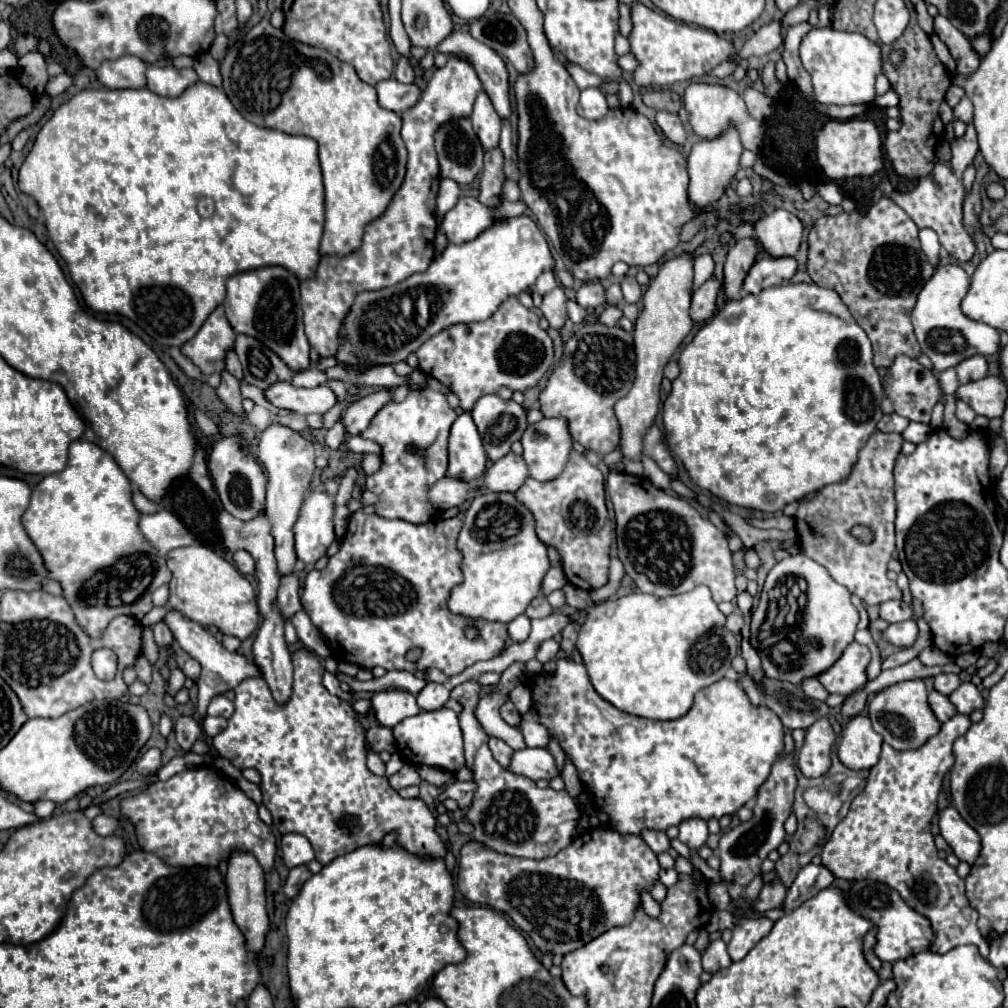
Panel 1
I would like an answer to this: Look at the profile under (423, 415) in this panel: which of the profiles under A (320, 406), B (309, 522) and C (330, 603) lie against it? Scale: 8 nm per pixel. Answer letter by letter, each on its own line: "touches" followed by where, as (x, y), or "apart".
A: apart
B: apart
C: touches (405, 520)

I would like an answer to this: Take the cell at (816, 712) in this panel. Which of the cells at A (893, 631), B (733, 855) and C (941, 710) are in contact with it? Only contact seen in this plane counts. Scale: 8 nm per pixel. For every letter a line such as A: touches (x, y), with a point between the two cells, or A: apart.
A: apart
B: touches (798, 728)
C: apart

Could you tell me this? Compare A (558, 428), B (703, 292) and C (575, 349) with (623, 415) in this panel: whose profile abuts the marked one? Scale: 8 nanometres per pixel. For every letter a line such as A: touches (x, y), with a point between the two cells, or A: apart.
A: apart
B: touches (690, 306)
C: touches (628, 392)

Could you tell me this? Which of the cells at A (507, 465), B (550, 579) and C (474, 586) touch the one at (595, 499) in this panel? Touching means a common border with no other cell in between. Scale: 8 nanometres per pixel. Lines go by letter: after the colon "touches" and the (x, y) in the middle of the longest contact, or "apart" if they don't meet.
A: touches (521, 485)
B: touches (564, 573)
C: touches (532, 519)

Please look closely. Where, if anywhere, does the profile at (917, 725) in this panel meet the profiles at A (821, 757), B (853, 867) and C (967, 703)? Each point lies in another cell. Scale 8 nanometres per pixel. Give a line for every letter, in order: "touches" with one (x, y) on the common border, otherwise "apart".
A: apart
B: touches (912, 748)
C: apart

